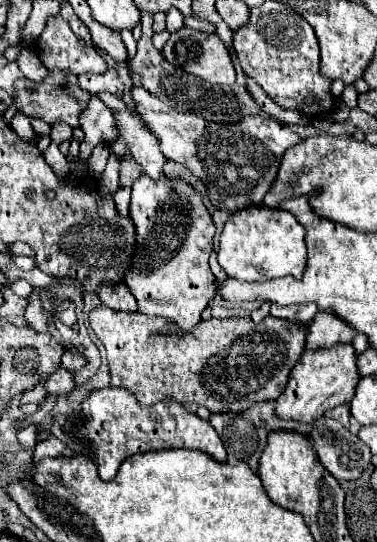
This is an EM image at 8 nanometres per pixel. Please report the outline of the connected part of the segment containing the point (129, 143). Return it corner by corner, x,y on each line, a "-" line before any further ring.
97,93
97,97
105,103
105,107
111,107
111,111
115,113
115,127
119,131
117,139
109,143
109,149
111,153
117,155
117,159
125,159
127,155
131,155
131,159
141,167
141,173
143,175
149,175
151,179
161,179
165,175
163,171
163,165
167,163
167,157
161,153
159,149
159,141
153,137
153,133
147,129
145,121
141,119
141,115
135,111
135,109
129,109
127,103
117,97
117,95
111,95
111,93

